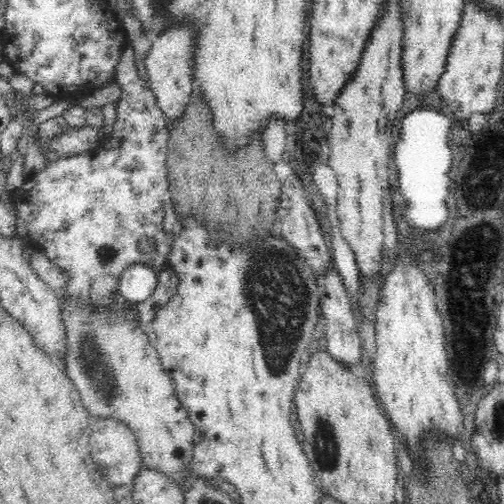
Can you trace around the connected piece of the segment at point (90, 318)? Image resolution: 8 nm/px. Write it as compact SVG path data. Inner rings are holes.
M62 298L62 323L66 327L66 358L63 370L76 385L82 402L92 419L114 418L128 425L134 433L142 457L143 466L163 472L184 485L193 476L187 464L193 457L193 438L196 427L190 422L189 414L176 398L174 383L160 362L155 346L146 337L143 325L137 316L136 307L121 299L115 300L118 308L108 308L106 312L95 312L89 304L81 304L78 298Z

